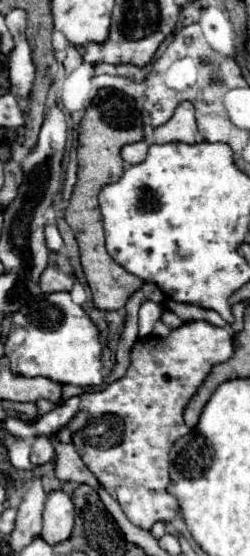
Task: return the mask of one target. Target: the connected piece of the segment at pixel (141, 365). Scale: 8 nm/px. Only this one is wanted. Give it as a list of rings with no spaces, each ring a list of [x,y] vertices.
[[[189,321],[173,329],[169,337],[137,339],[125,377],[111,383],[105,391],[81,395],[81,409],[77,417],[71,419],[71,423],[67,425],[73,445],[89,471],[99,479],[101,487],[119,501],[125,517],[133,525],[151,531],[153,523],[169,523],[177,515],[177,499],[165,489],[169,485],[169,451],[181,435],[187,435],[191,431],[183,421],[183,409],[197,393],[199,385],[205,381],[213,365],[227,361],[231,355],[233,335],[227,329],[215,327],[207,321]]]

